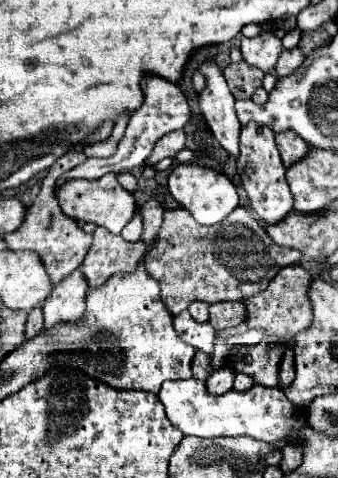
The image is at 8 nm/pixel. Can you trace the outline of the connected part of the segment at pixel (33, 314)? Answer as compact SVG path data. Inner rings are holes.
M36 306L34 310L28 312L28 322L26 322L26 338L36 336L36 332L40 332L44 328L44 312L40 306Z

